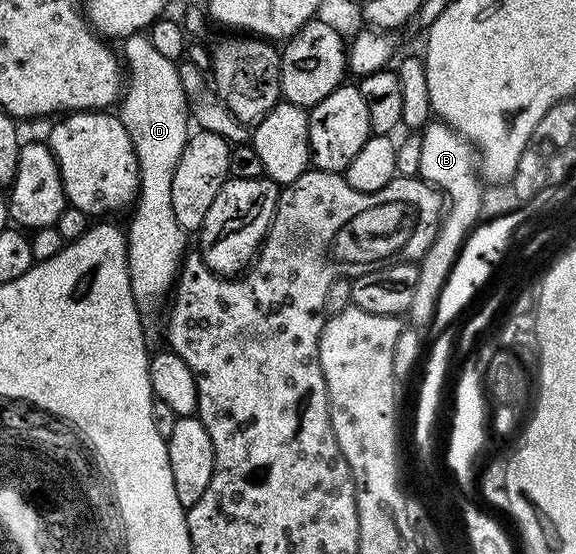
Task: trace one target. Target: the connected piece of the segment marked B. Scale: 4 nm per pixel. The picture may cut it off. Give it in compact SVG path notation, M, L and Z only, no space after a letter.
M432 121L422 128L421 135L423 140L419 143L418 174L431 186L439 188L449 200L449 206L446 208L443 223L439 226L433 245L417 263L419 276L417 289L413 291L413 305L409 318L419 329L423 329L426 323L428 326L434 320L437 301L441 297L443 286L447 284L448 277L451 276L451 266L458 261L459 250L463 248L469 232L480 222L479 210L483 207L484 187L480 172L477 170L476 152L455 128L447 126L442 121Z

